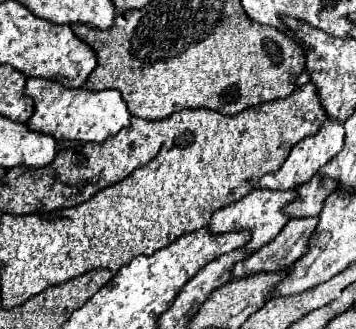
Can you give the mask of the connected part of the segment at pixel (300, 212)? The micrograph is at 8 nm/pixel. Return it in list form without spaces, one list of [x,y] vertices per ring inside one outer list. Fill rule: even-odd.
[[[320,174],[312,176],[310,182],[304,182],[296,186],[298,198],[292,202],[292,206],[286,206],[286,212],[296,218],[308,218],[308,216],[318,216],[324,200],[336,190],[336,182],[332,178],[320,178]]]

